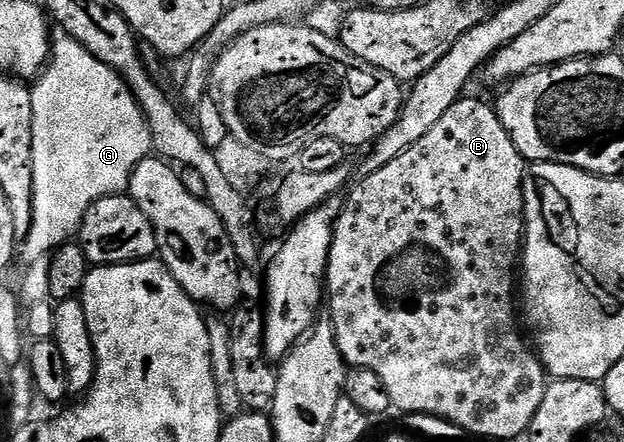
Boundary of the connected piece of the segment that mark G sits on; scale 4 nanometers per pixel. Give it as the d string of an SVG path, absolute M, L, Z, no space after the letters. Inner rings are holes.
M60 35L50 45L50 60L32 90L32 130L34 131L34 207L30 231L22 239L24 261L49 256L79 234L86 211L100 198L123 194L130 175L142 158L153 152L144 112L138 107L128 84L106 63L94 59L82 43Z

